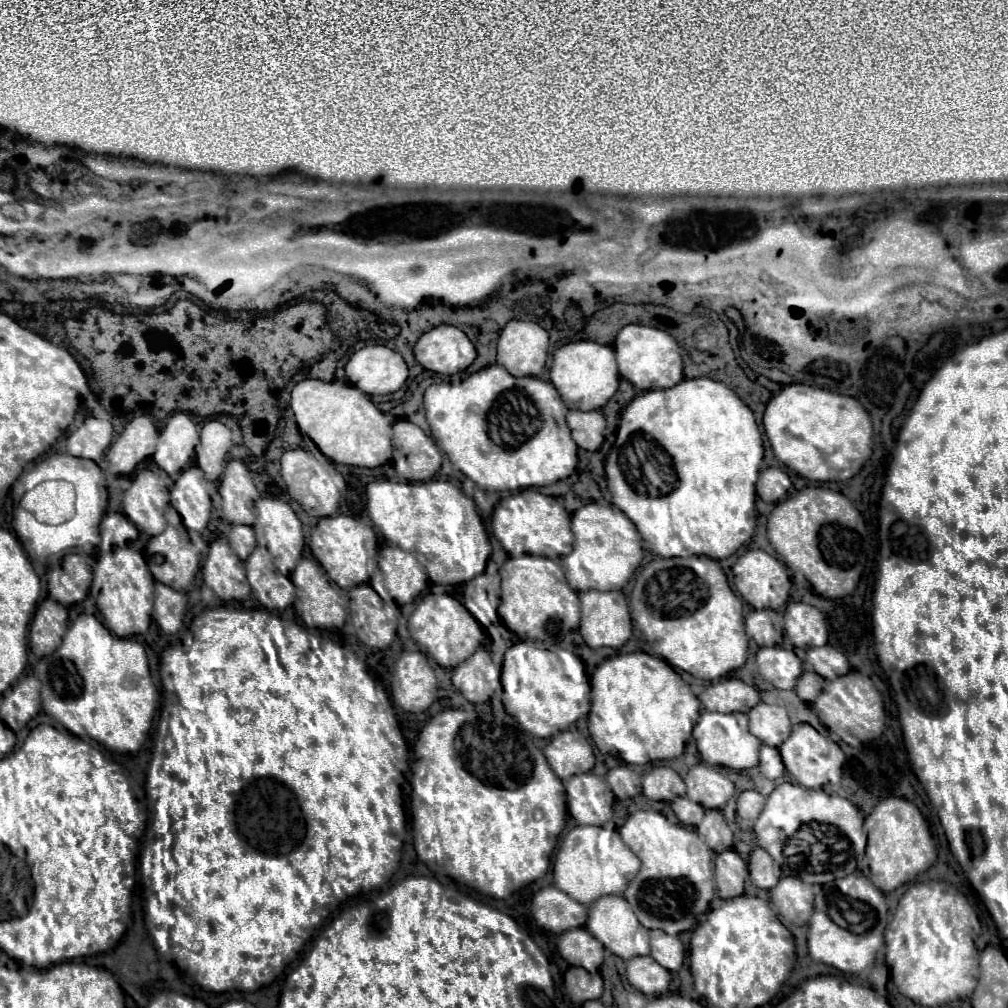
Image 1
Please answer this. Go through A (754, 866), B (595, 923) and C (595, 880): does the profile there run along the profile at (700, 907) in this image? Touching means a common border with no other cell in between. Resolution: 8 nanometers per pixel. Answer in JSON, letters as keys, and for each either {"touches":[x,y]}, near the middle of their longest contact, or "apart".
{"A":"apart","B":{"touches":[634,913]},"C":{"touches":[629,847]}}

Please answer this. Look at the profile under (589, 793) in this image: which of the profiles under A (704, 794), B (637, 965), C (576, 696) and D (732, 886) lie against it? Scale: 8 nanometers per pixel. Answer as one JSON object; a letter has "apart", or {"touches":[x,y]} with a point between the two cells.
{"A":"apart","B":"apart","C":"apart","D":"apart"}

